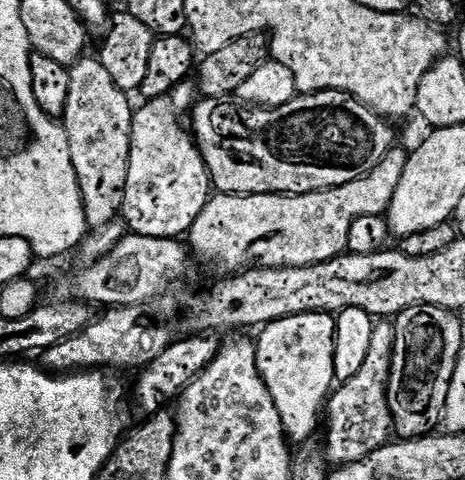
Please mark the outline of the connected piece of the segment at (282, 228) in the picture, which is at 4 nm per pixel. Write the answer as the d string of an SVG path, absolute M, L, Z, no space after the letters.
M397 146L388 151L386 158L370 174L346 186L338 186L321 192L298 194L297 196L279 196L278 194L254 194L253 196L213 195L206 202L202 214L194 218L194 226L186 233L189 245L204 260L225 268L228 274L236 274L244 269L258 268L302 268L324 264L336 256L348 252L350 228L358 218L384 216L392 199L396 196L402 174L406 174L409 153Z

